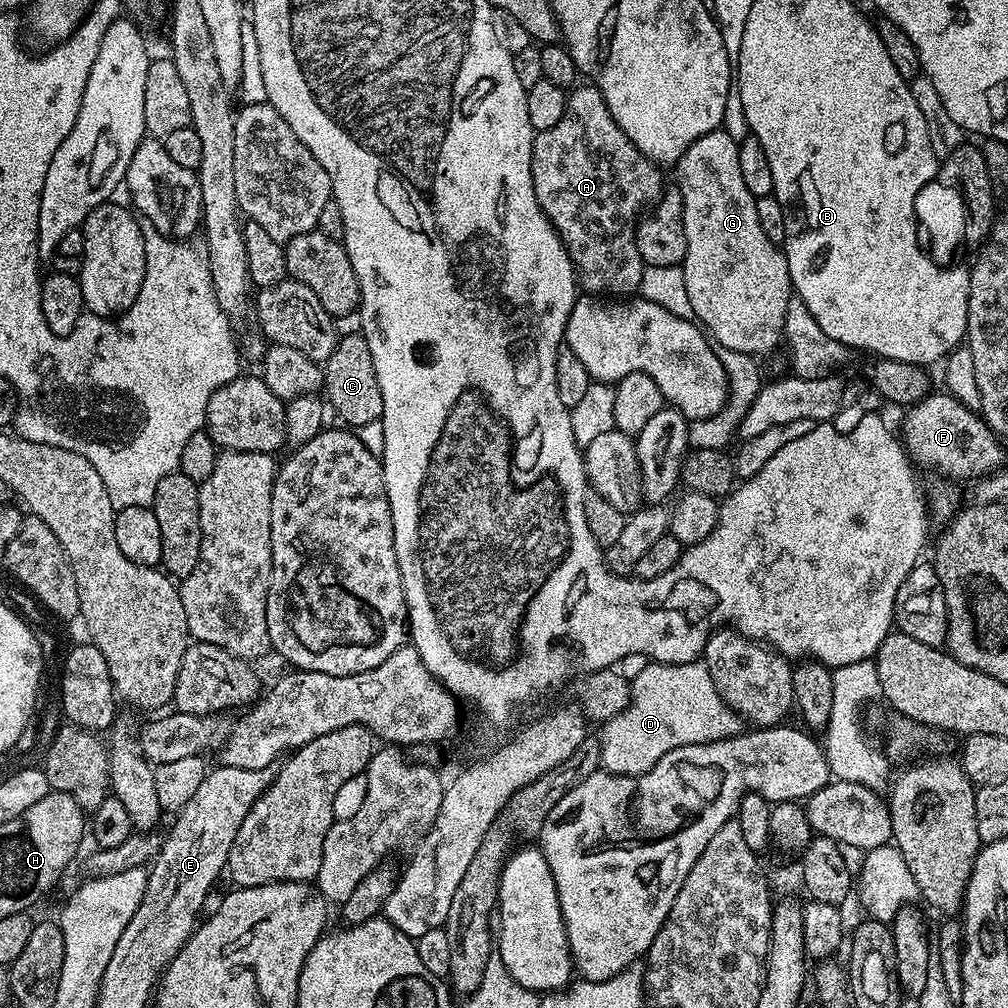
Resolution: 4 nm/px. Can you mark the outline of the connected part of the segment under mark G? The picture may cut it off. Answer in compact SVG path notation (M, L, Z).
M717 130L698 138L674 165L674 184L682 194L686 230L686 258L682 267L686 278L687 307L692 308L691 315L703 325L707 335L720 348L762 358L766 352L781 345L784 314L794 293L783 251L766 238L758 223L756 197L746 190L742 169L738 166L739 149L738 141L730 138L728 132Z

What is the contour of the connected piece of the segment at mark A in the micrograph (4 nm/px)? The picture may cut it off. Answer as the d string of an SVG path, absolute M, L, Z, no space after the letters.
M591 82L582 84L568 92L566 114L562 114L562 119L555 126L550 126L550 130L542 130L532 137L534 194L538 198L538 206L542 206L546 218L570 254L579 287L588 294L628 298L639 289L646 267L638 254L636 226L645 209L662 195L661 169L647 160L630 138L626 138L622 126L614 122L610 106L606 106L606 98L602 98L596 85Z

